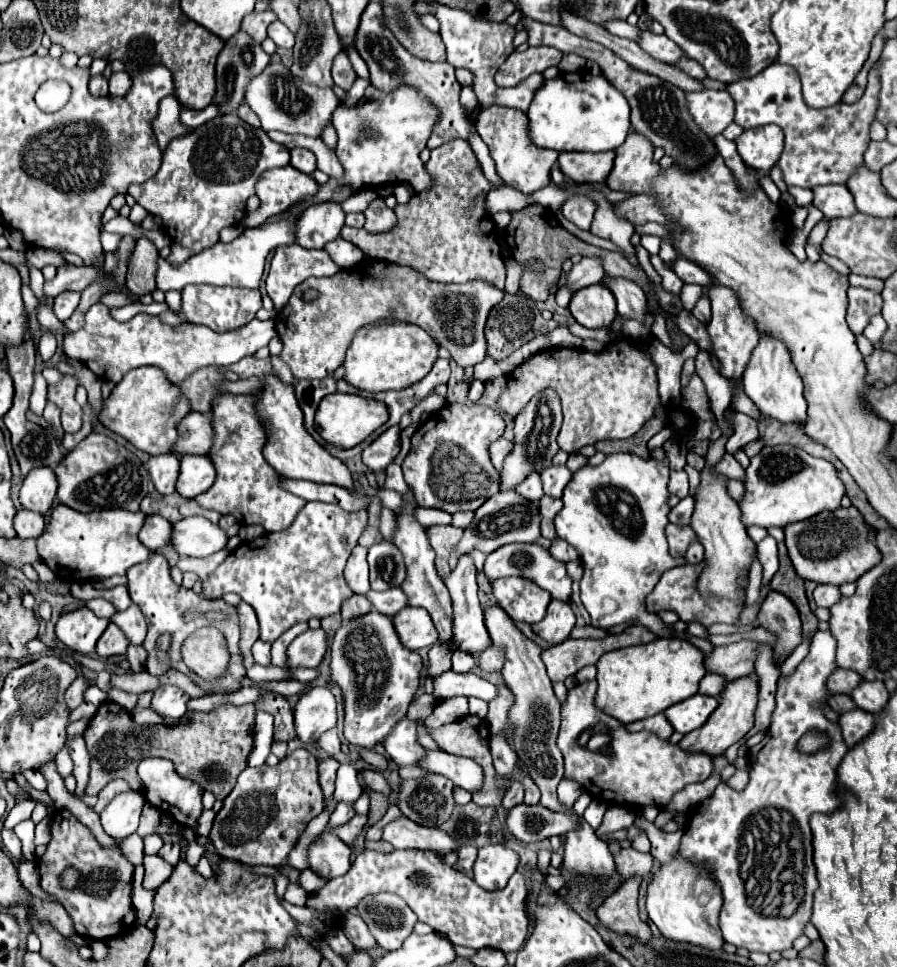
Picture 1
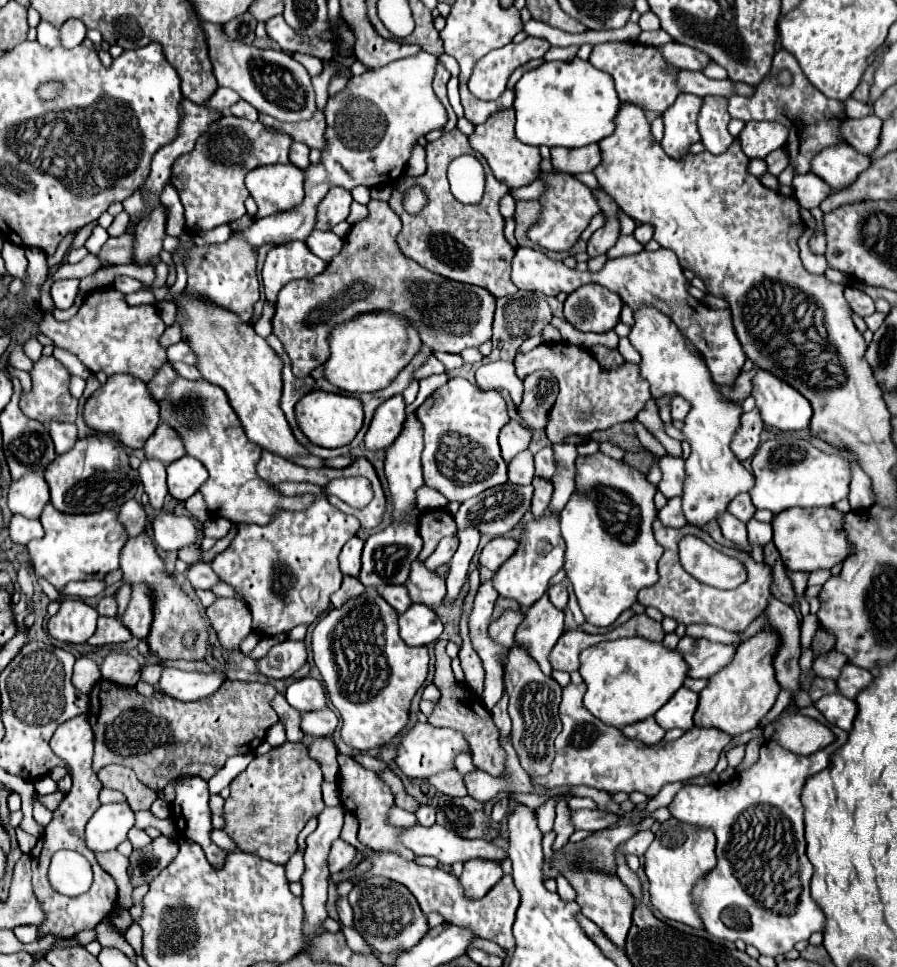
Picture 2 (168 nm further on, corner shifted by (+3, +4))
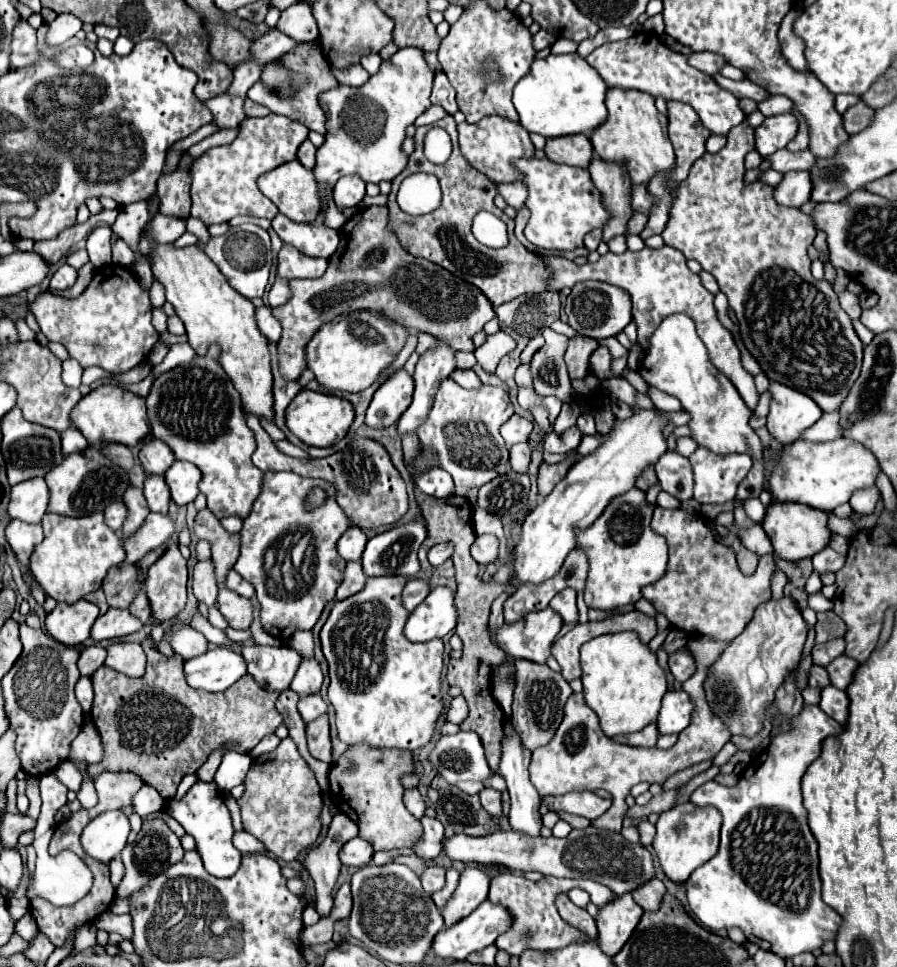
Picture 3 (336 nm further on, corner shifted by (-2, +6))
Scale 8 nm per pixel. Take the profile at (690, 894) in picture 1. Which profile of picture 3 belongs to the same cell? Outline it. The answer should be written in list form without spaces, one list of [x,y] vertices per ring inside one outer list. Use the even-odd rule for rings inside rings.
[[[692,803],[676,805],[670,811],[664,811],[660,815],[656,823],[656,837],[654,837],[652,847],[658,855],[664,875],[674,885],[682,885],[696,867],[704,865],[708,859],[712,859],[718,853],[720,823],[722,823],[722,815],[718,815],[714,807],[698,809]]]

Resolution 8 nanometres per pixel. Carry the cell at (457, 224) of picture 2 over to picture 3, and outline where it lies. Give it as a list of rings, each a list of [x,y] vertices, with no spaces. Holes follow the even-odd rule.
[[[446,115],[444,119],[436,121],[430,127],[418,127],[416,129],[416,151],[410,155],[408,167],[392,181],[392,191],[390,191],[390,201],[394,201],[394,231],[398,233],[398,239],[402,243],[402,247],[414,255],[414,257],[422,257],[428,259],[444,269],[448,269],[454,275],[460,275],[464,281],[476,285],[482,293],[486,293],[486,297],[490,299],[490,303],[496,307],[500,303],[506,303],[518,295],[524,293],[540,293],[546,289],[544,279],[546,279],[546,267],[540,263],[540,257],[530,253],[514,235],[514,221],[508,219],[504,215],[504,211],[500,211],[494,205],[494,197],[498,195],[496,183],[492,183],[490,179],[486,179],[486,175],[482,175],[480,171],[476,171],[474,167],[470,167],[470,163],[466,161],[466,157],[462,155],[460,147],[458,147],[458,129],[456,123],[452,119],[452,115]],[[432,127],[442,127],[444,131],[448,131],[448,135],[452,137],[452,155],[446,163],[442,165],[434,165],[424,157],[424,135],[432,129]],[[418,171],[426,171],[438,177],[440,187],[442,187],[442,205],[428,213],[428,215],[420,215],[420,217],[412,217],[406,215],[398,203],[396,203],[396,191],[398,185],[404,177],[418,173]],[[482,209],[492,211],[496,217],[500,217],[502,221],[506,221],[508,225],[508,239],[510,243],[502,249],[490,249],[484,247],[482,243],[478,243],[470,231],[472,227],[472,219],[476,213],[480,213]]]

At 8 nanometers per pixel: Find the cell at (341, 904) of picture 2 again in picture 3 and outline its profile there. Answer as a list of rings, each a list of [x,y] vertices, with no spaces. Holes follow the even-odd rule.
[[[344,883],[338,893],[334,895],[334,909],[330,913],[332,919],[348,919],[352,911],[352,895],[350,895],[350,883]]]

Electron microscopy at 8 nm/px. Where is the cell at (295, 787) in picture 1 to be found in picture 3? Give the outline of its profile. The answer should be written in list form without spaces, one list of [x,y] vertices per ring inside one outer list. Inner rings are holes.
[[[286,737],[272,753],[260,755],[252,761],[244,787],[244,795],[238,799],[244,831],[260,839],[266,851],[286,863],[292,863],[302,851],[306,851],[306,847],[314,845],[322,829],[320,815],[324,801],[314,771],[302,759],[290,737]]]

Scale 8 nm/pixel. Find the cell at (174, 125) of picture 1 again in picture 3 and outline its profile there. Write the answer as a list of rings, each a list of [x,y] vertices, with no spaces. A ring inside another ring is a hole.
[[[218,95],[218,97],[212,97],[204,103],[212,115],[214,115],[214,125],[220,127],[220,129],[234,129],[238,127],[238,123],[246,117],[244,115],[244,99],[240,97],[232,97],[232,95]]]

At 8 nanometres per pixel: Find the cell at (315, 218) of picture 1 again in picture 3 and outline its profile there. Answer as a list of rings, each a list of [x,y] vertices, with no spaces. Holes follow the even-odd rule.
[[[356,175],[342,177],[334,185],[334,203],[336,203],[338,211],[356,207],[364,199],[364,195],[366,195],[364,181],[360,177],[356,177]]]

